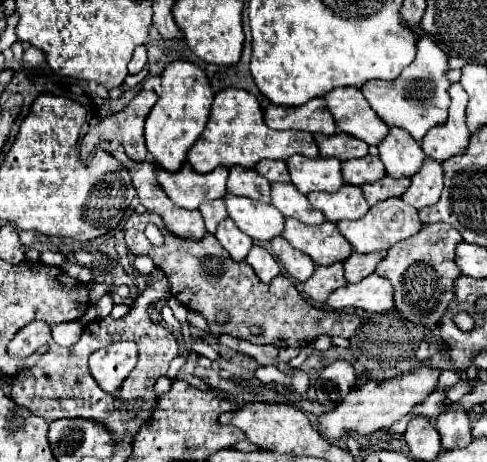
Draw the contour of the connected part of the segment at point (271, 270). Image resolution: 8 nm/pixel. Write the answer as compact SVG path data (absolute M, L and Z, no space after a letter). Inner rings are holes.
M253 246L245 258L261 282L269 284L277 274L281 274L279 262L273 258L273 254L263 246Z

